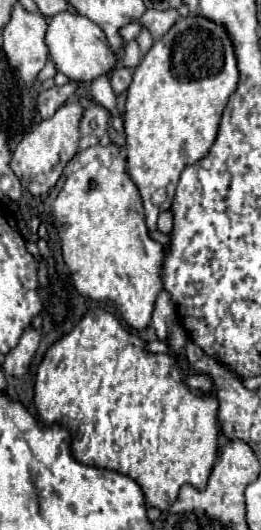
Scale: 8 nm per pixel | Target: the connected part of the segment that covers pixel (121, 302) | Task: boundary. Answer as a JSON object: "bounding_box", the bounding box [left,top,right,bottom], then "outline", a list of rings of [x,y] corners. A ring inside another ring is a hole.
{"bounding_box":[44,144,164,330],"outline":[[[96,144],[76,154],[64,168],[62,188],[58,188],[56,194],[50,194],[50,198],[44,204],[44,210],[52,214],[56,222],[60,242],[62,242],[64,262],[72,272],[72,282],[76,292],[96,302],[102,298],[112,300],[128,326],[136,330],[144,330],[150,324],[156,296],[162,290],[160,266],[162,266],[164,248],[152,238],[148,238],[142,198],[138,194],[138,188],[126,174],[126,160],[120,156],[118,146]]]}

